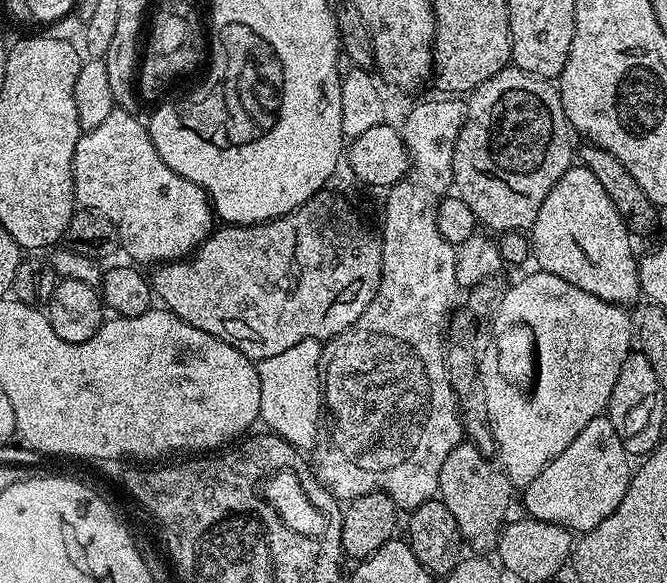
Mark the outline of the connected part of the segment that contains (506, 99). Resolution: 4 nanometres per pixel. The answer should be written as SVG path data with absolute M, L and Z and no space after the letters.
M509 66L498 74L494 74L494 78L486 78L486 82L482 82L476 88L473 88L467 97L466 103L465 122L458 134L453 152L452 182L455 191L460 199L466 202L466 206L470 206L470 210L474 210L474 218L477 222L483 227L485 224L489 228L485 228L489 233L504 232L500 234L516 234L519 233L516 232L519 228L524 228L524 230L531 229L533 222L538 218L538 210L542 210L542 202L546 202L546 194L550 194L550 190L556 185L558 178L562 178L562 174L566 174L566 170L573 167L574 164L574 148L572 152L572 139L574 139L574 136L570 131L570 125L560 101L557 85L551 79L543 76L531 76L521 68Z

